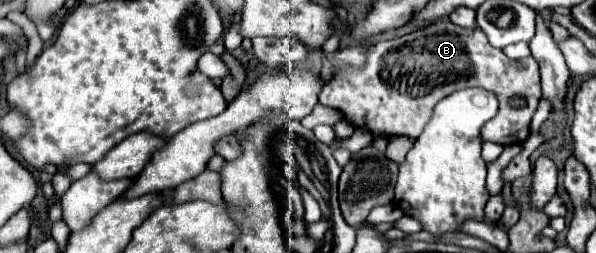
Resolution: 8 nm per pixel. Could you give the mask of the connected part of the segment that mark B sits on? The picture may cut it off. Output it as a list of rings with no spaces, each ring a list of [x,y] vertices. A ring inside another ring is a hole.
[[[449,18],[435,20],[411,34],[391,40],[375,40],[367,48],[367,62],[361,68],[343,66],[335,72],[333,80],[323,86],[319,102],[331,106],[353,122],[357,128],[373,134],[403,134],[417,138],[433,116],[439,100],[463,88],[485,88],[499,100],[499,112],[481,128],[481,138],[511,146],[523,144],[529,136],[529,124],[541,100],[539,66],[533,56],[511,60],[503,50],[495,50],[483,30],[455,26]],[[525,96],[529,104],[511,108],[509,98]]]

